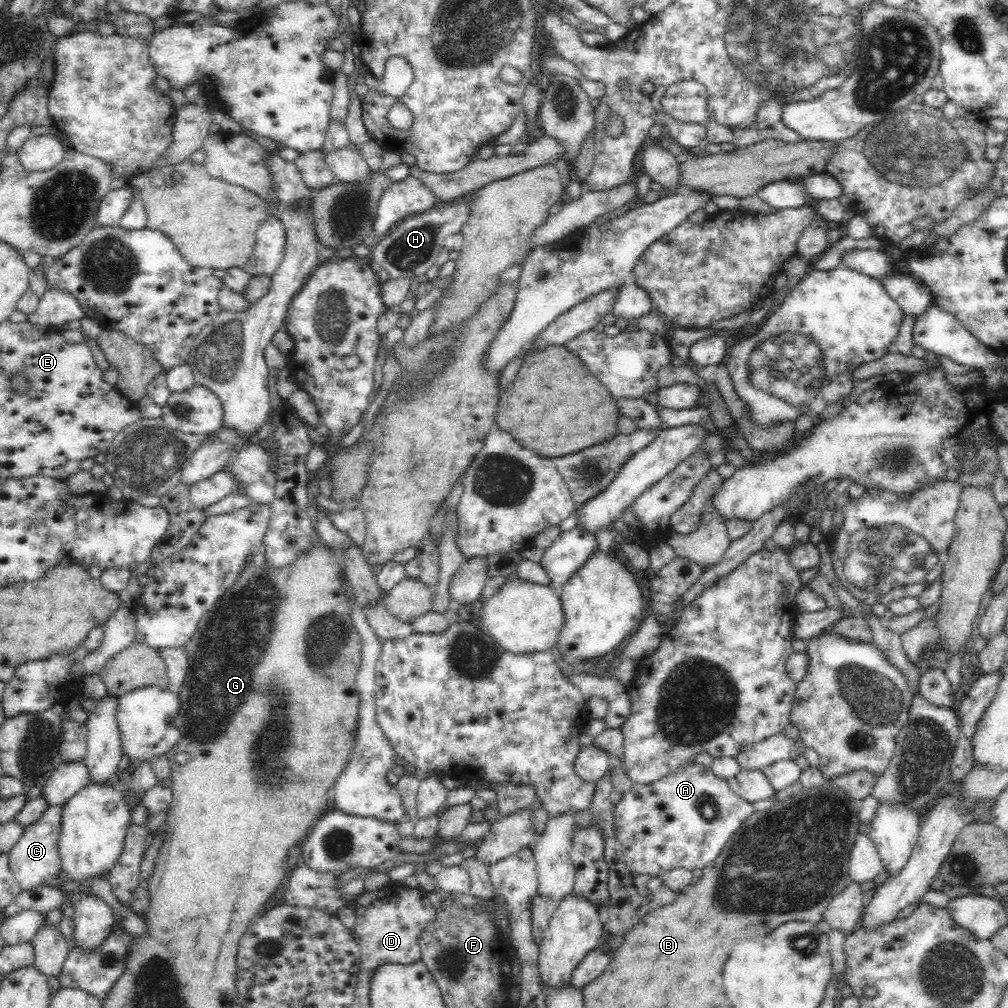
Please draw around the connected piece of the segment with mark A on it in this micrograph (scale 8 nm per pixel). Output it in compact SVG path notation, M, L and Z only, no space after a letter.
M691 761L650 784L633 783L615 804L614 820L627 867L638 874L660 877L662 873L678 867L688 870L704 868L716 858L725 842L742 827L752 811L752 803L732 792L727 779L718 778L709 767Z

